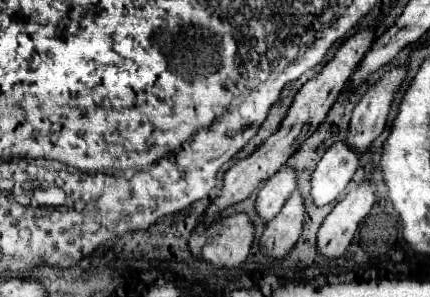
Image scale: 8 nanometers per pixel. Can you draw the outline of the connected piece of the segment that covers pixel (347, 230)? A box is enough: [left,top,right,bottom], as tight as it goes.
[317,182,375,260]

